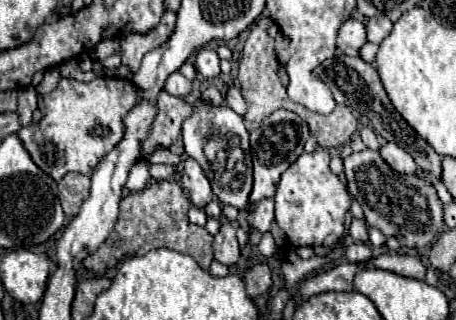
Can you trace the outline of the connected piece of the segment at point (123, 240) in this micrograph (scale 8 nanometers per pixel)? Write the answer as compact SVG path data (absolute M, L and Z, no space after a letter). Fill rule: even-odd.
M151 181L145 189L137 193L129 193L121 199L121 213L119 221L109 235L109 239L91 255L83 259L85 269L99 271L99 275L107 269L107 259L123 259L125 255L143 255L149 249L167 247L179 253L191 255L197 265L207 271L213 261L213 237L207 233L205 227L193 225L187 219L187 211L191 201L185 197L181 185L177 181Z

